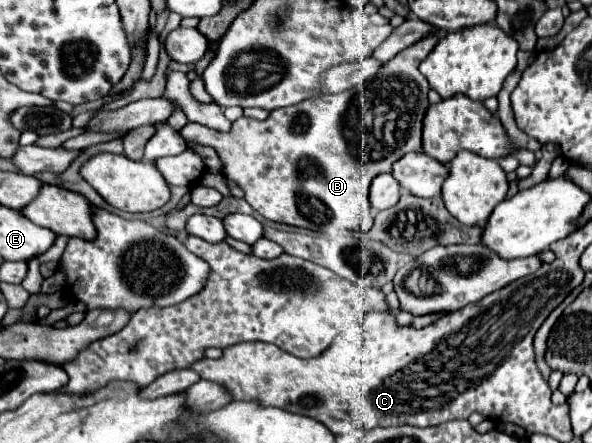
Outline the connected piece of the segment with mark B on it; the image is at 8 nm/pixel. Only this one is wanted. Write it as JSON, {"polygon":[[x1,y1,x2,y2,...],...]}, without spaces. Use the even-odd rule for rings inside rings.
{"polygon":[[432,34,426,40,420,40,420,44,406,48,390,62,386,62,378,76,370,80,370,92,368,86,362,84,354,90,344,90,342,94,324,94,288,108,272,110,264,122,242,116,226,134,210,132,200,124,186,124,180,134,190,142,212,146,222,160,222,174,244,190,244,200,266,220,308,230,322,230,326,224,344,222,346,230,366,234,374,224,368,200,372,180,382,172,392,172,392,164,404,154,422,150,422,120,430,106,430,86,428,80,420,74,418,66,436,46,436,42,438,36]]}

